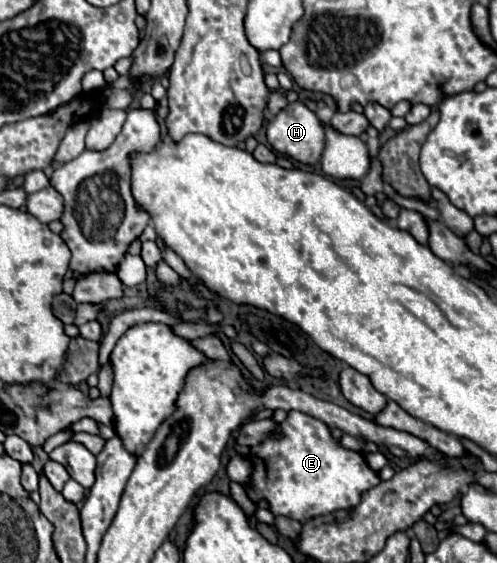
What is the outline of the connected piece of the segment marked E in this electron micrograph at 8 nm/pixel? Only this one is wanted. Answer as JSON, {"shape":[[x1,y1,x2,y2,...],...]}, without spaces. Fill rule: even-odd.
{"shape":[[288,411,286,421,262,443,250,447,248,457,252,463,250,481,244,485,248,497,254,503,264,499,274,515,284,515,300,523,338,509,354,509,362,493,380,483,378,473,370,469,364,455,344,449,324,421,302,411]]}

